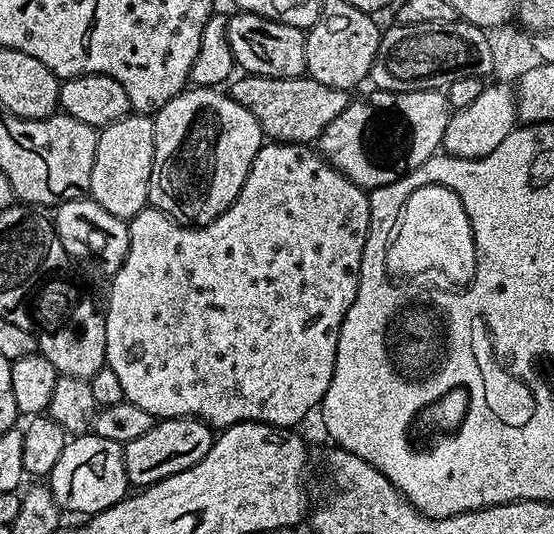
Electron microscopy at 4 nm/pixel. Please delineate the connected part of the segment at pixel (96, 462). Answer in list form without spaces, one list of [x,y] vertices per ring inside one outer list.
[[[93,431],[71,436],[48,476],[48,484],[59,510],[93,515],[120,503],[127,496],[130,485],[124,467],[123,448],[112,439],[100,439],[100,435]]]

